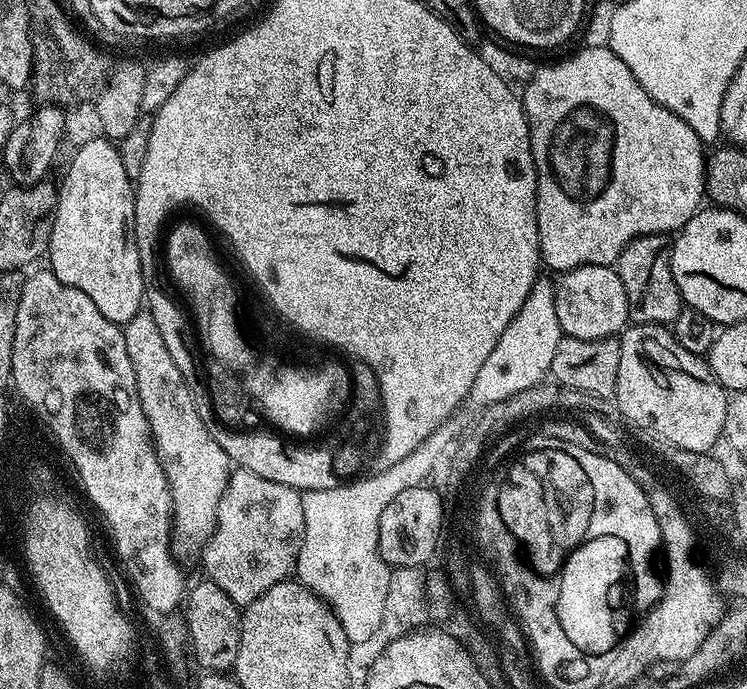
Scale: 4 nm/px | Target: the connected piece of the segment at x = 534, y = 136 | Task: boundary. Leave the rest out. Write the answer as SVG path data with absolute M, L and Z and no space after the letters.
M584 48L581 52L558 61L557 64L548 64L545 68L537 67L528 83L523 85L522 103L524 117L528 120L530 146L536 167L536 217L540 258L545 269L553 268L556 274L563 274L576 267L591 264L615 265L622 250L631 240L636 240L639 236L675 233L684 227L691 216L700 211L706 196L705 145L698 138L698 134L694 134L694 130L690 130L690 126L686 126L686 122L678 118L678 114L666 110L666 106L654 102L654 98L650 98L650 94L642 90L638 78L630 74L630 66L626 66L626 62L622 62L622 58L618 58L618 54L614 54L611 48Z

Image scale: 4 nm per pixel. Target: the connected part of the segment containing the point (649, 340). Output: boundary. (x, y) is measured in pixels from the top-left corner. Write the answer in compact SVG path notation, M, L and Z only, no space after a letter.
M632 324L620 332L615 405L629 423L682 450L711 453L724 436L729 393L708 369L705 357L690 354L663 324Z

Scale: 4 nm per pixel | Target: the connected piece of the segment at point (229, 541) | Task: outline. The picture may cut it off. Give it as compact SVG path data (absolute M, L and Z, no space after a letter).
M236 468L218 502L216 529L202 549L203 575L213 580L235 604L247 606L254 602L254 598L262 598L270 586L278 586L278 582L289 579L295 573L303 537L301 493L290 486L282 486L282 482L270 482L270 478L262 478L245 468Z

